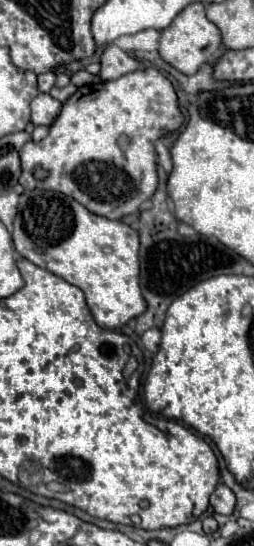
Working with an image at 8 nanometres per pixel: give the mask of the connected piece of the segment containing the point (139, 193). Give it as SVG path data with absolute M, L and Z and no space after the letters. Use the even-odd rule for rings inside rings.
M154 67L126 73L114 81L98 81L78 87L78 91L62 105L62 111L52 123L48 137L44 137L42 141L28 141L22 147L20 185L26 191L50 189L64 193L66 197L82 203L90 213L102 215L106 219L122 219L124 215L132 215L144 201L152 197L158 187L154 141L164 131L178 129L182 125L182 119L184 117L178 111L178 99L172 83ZM36 165L42 165L50 173L46 181L34 179L32 171Z

